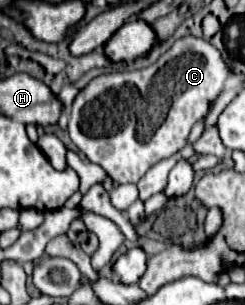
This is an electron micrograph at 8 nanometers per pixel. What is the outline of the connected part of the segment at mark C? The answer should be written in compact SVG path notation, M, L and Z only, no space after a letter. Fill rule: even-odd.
M183 37L155 65L91 79L71 105L67 131L79 151L101 165L113 181L137 183L149 167L187 145L191 127L207 115L209 103L219 97L229 73L221 53L209 41Z

